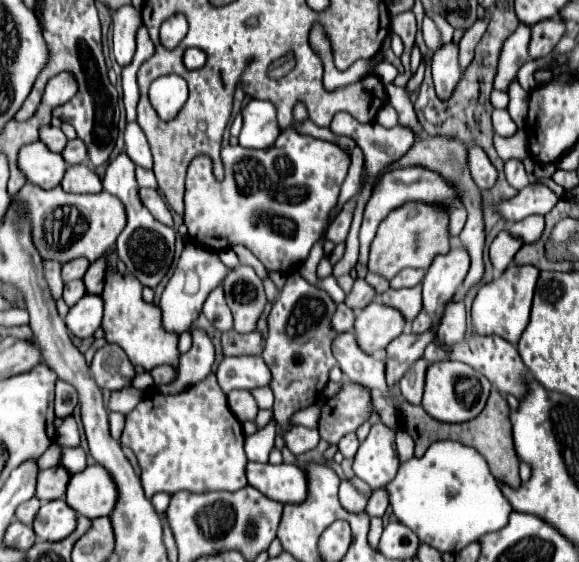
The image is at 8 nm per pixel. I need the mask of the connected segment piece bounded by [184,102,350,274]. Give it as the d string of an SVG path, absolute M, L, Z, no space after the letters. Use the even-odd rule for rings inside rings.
M302 102L296 104L293 115L293 123L286 130L282 130L282 146L276 146L274 142L266 150L250 150L240 145L222 147L224 168L226 172L232 172L226 174L222 182L214 180L210 158L200 156L190 164L186 176L186 194L184 194L184 224L188 226L190 238L198 240L200 244L216 252L242 244L268 270L280 274L290 274L296 268L296 264L306 260L310 248L324 236L330 224L328 216L338 202L340 186L346 178L350 158L332 142L296 132L294 125L308 119L307 109Z

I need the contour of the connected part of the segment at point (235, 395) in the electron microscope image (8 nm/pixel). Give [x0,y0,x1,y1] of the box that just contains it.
[228,390,258,422]

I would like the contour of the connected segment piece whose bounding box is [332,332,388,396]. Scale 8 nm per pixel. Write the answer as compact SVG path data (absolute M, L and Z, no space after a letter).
M352 332L336 334L336 340L332 340L332 354L338 360L346 378L350 378L356 384L376 388L388 396L388 386L384 378L384 360L376 360L364 354L358 348Z

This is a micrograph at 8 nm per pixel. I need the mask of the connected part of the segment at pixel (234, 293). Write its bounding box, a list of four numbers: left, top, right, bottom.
[222,266,266,332]

